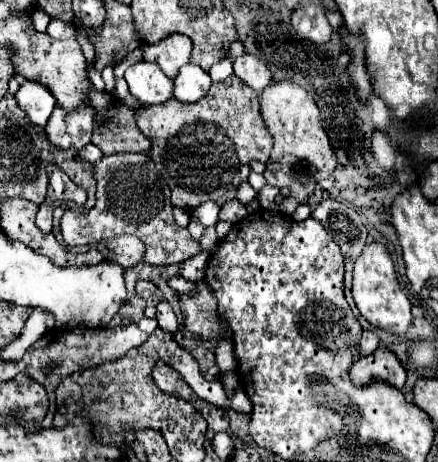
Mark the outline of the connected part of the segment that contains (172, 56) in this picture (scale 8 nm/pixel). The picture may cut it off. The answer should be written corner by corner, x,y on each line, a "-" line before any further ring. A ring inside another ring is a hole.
170,34
154,46
144,46
144,60
156,62
168,78
178,74
178,68
190,62
192,42
184,34

